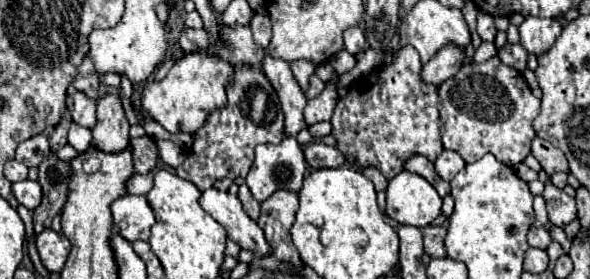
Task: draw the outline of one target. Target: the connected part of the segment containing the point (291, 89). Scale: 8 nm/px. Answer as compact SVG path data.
M269 53L263 57L263 73L271 81L273 89L279 95L283 113L285 113L285 135L297 135L301 129L305 129L303 109L305 109L305 95L299 89L299 83L295 81L291 67L283 59L275 59Z

